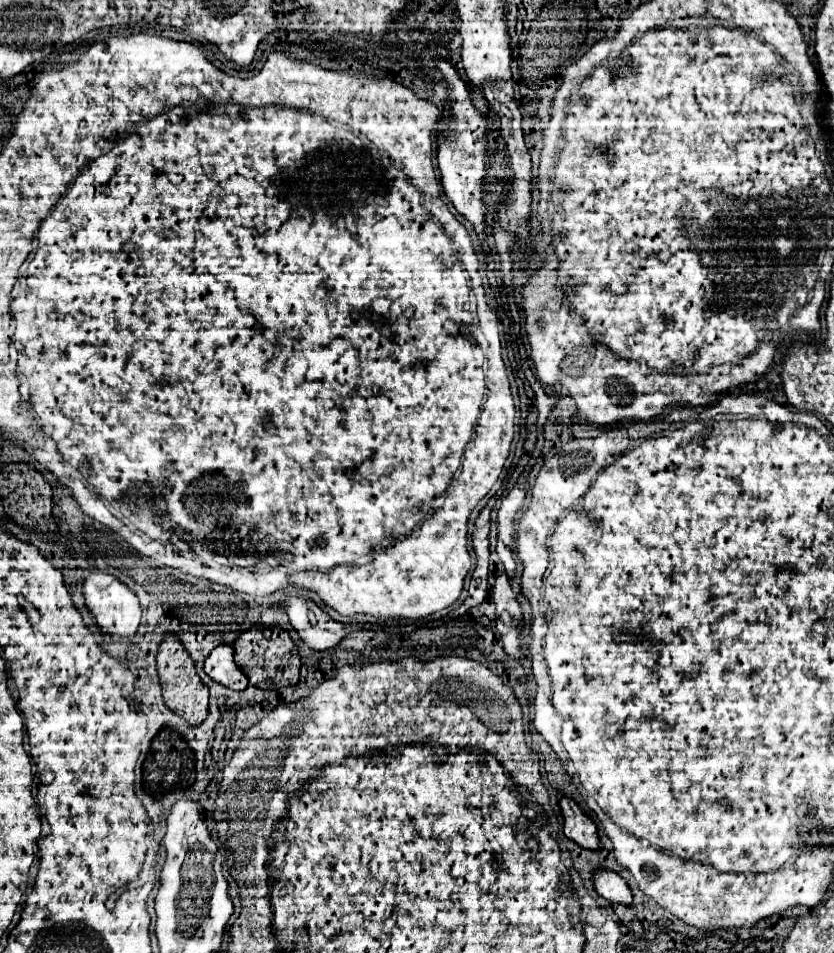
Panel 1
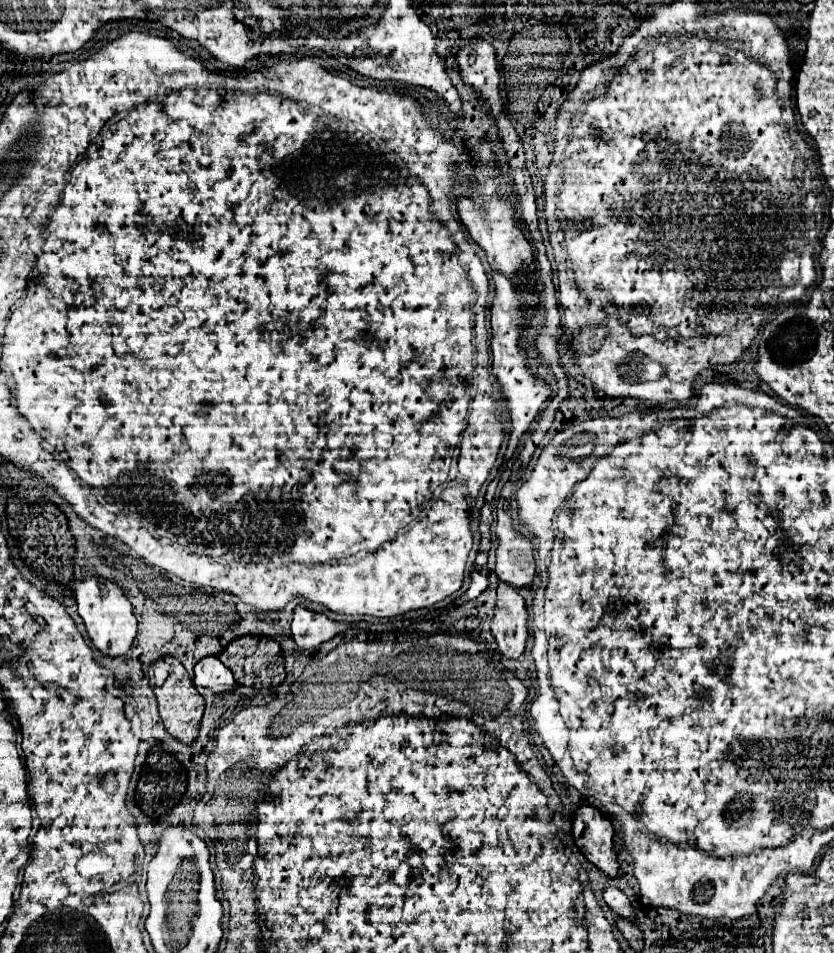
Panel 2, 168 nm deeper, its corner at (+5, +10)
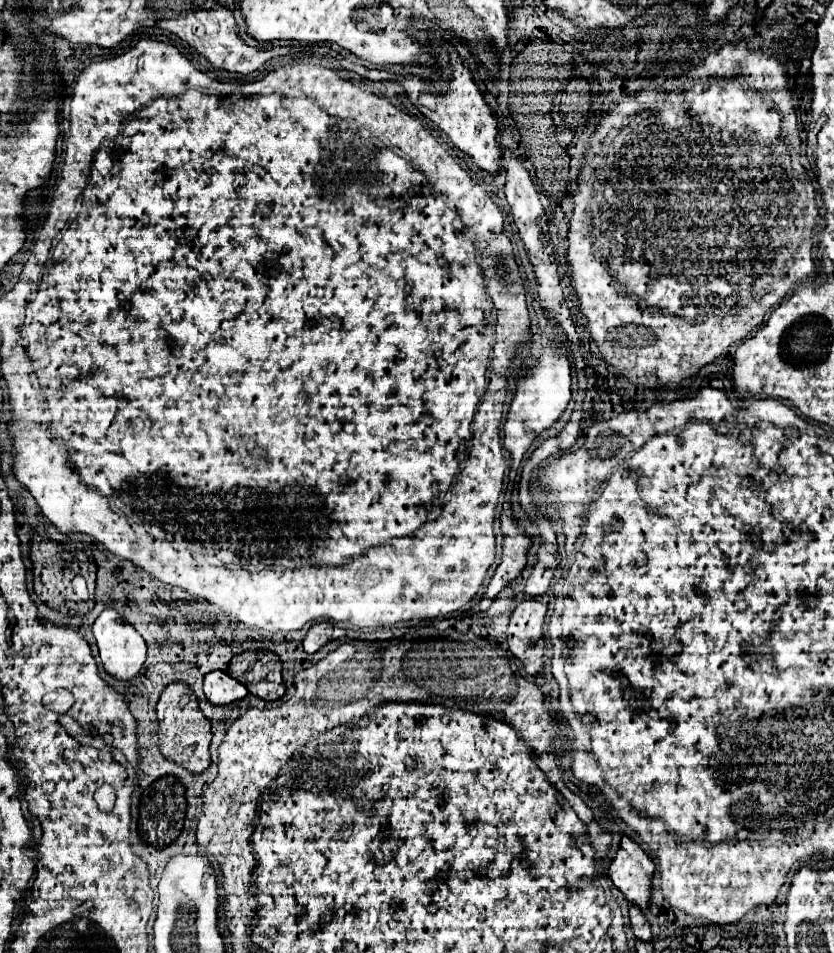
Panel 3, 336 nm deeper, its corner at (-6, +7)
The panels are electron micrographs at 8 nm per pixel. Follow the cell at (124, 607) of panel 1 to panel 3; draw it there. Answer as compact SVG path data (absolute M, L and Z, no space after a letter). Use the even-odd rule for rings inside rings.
M106 608L94 622L92 626L94 636L96 636L96 646L100 652L100 660L104 664L104 670L114 676L116 680L124 680L130 682L132 678L136 678L144 666L146 660L146 642L144 638L134 630L134 626L122 622L120 614L114 608Z

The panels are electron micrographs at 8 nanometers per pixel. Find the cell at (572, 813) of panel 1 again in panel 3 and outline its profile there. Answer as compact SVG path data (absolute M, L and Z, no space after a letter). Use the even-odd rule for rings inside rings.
M622 836L616 858L608 870L610 880L626 896L626 900L646 914L650 908L650 890L654 876L654 862L648 854L628 836Z

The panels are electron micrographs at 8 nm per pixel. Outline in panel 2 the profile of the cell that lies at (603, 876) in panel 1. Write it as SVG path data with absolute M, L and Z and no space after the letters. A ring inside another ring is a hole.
M607 885L605 891L603 891L603 899L605 899L605 903L611 907L611 911L613 911L615 915L627 917L627 919L633 919L633 917L635 917L635 915L633 915L631 901L627 899L627 895L625 895L621 889L617 889L617 887L613 887L613 885Z

